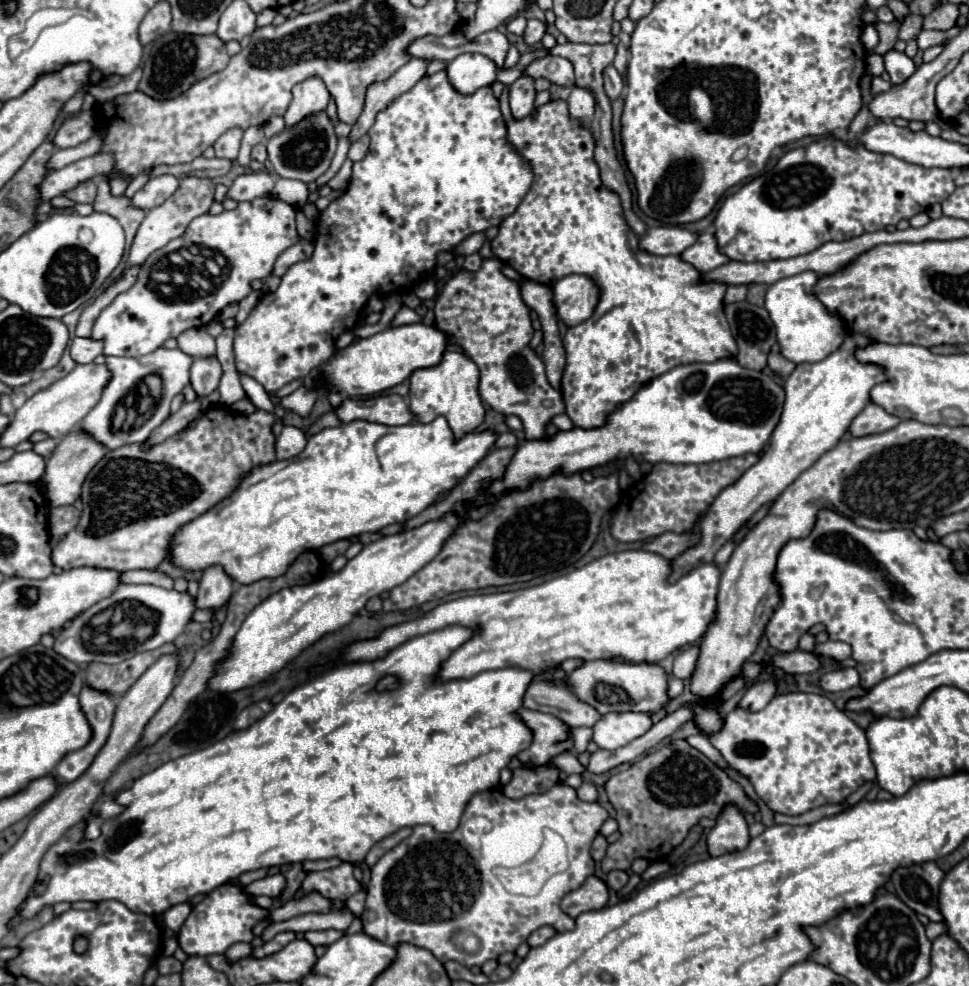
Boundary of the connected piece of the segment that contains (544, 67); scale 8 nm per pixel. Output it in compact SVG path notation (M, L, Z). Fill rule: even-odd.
M551 54L536 58L529 66L526 66L524 76L526 75L532 77L532 80L546 78L558 86L574 86L576 82L572 72L572 62Z

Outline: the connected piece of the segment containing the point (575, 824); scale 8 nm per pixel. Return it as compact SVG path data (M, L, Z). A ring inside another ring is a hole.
M556 784L546 794L532 794L520 800L510 800L500 790L498 794L488 790L488 798L476 794L464 810L464 820L480 814L488 816L494 828L480 836L480 846L475 850L460 832L438 834L430 824L422 824L414 826L412 836L402 840L372 866L366 888L366 910L360 916L366 936L390 946L410 942L430 950L440 962L456 960L470 968L482 966L492 958L496 960L504 952L514 952L528 940L530 932L540 926L548 924L558 932L576 928L576 920L560 910L560 900L594 872L590 846L602 822L608 818L608 812L598 802L580 800L572 786ZM544 828L552 828L564 836L570 868L552 876L538 896L516 896L506 892L492 870L496 866L510 868L530 860L540 848ZM484 874L488 874L488 878L484 878ZM456 932L478 936L478 952L470 954L458 948L454 942Z

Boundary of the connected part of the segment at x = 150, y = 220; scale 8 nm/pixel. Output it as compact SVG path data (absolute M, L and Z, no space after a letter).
M194 176L182 178L178 190L164 204L160 204L160 206L146 212L146 218L140 224L140 228L136 232L136 238L132 242L132 248L130 248L128 266L142 264L152 252L162 248L164 244L168 244L176 236L182 236L184 230L188 228L188 224L194 218L198 218L198 216L202 216L202 214L206 214L210 210L212 202L214 202L214 182L210 178L194 178Z

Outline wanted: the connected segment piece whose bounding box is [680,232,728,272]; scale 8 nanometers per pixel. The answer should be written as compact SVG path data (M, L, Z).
M700 232L696 244L688 246L680 258L688 264L692 264L698 272L710 272L722 264L728 262L728 258L724 254L718 252L718 244L712 232Z

